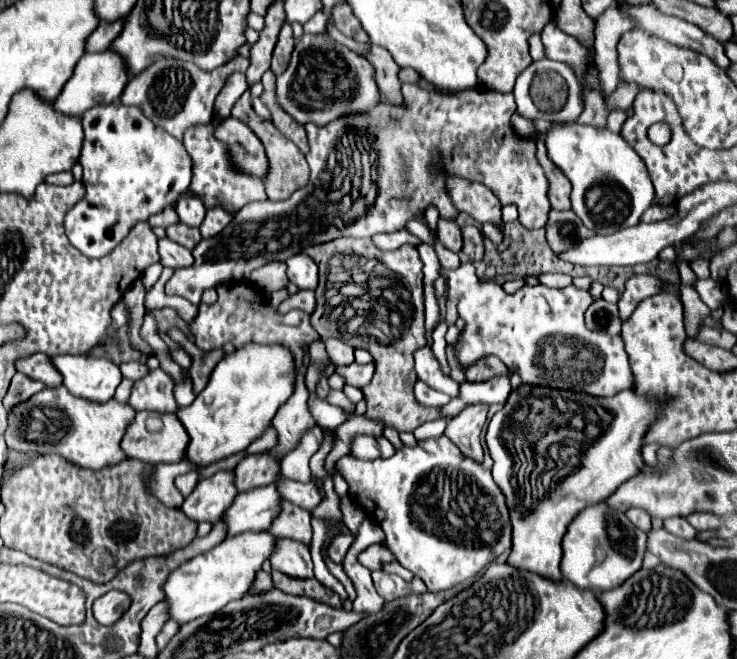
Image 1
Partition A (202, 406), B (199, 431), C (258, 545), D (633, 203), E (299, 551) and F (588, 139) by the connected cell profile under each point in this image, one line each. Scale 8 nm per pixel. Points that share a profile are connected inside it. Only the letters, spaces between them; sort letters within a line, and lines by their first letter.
A B
C
D F
E

